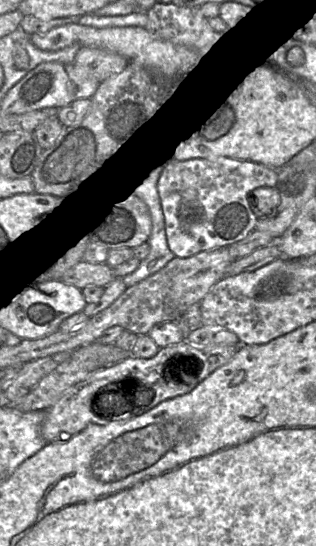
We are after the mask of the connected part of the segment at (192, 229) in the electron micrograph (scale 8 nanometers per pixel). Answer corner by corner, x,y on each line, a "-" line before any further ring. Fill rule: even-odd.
217,158
172,162
159,186
169,249
175,257
188,258
245,239
257,223
249,205
249,194
259,187
276,187
277,182
277,169
249,161

